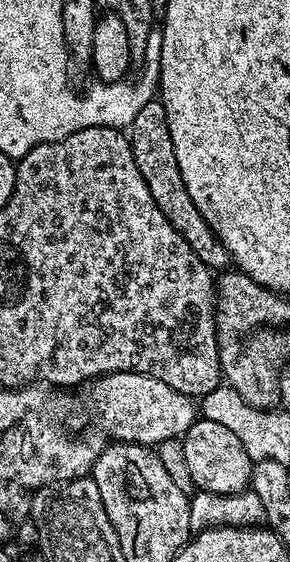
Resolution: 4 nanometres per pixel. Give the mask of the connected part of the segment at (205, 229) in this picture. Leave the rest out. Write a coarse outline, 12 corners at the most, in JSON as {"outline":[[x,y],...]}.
{"outline":[[153,98],[130,129],[134,162],[166,222],[210,270],[226,246],[182,182],[166,110]]}

